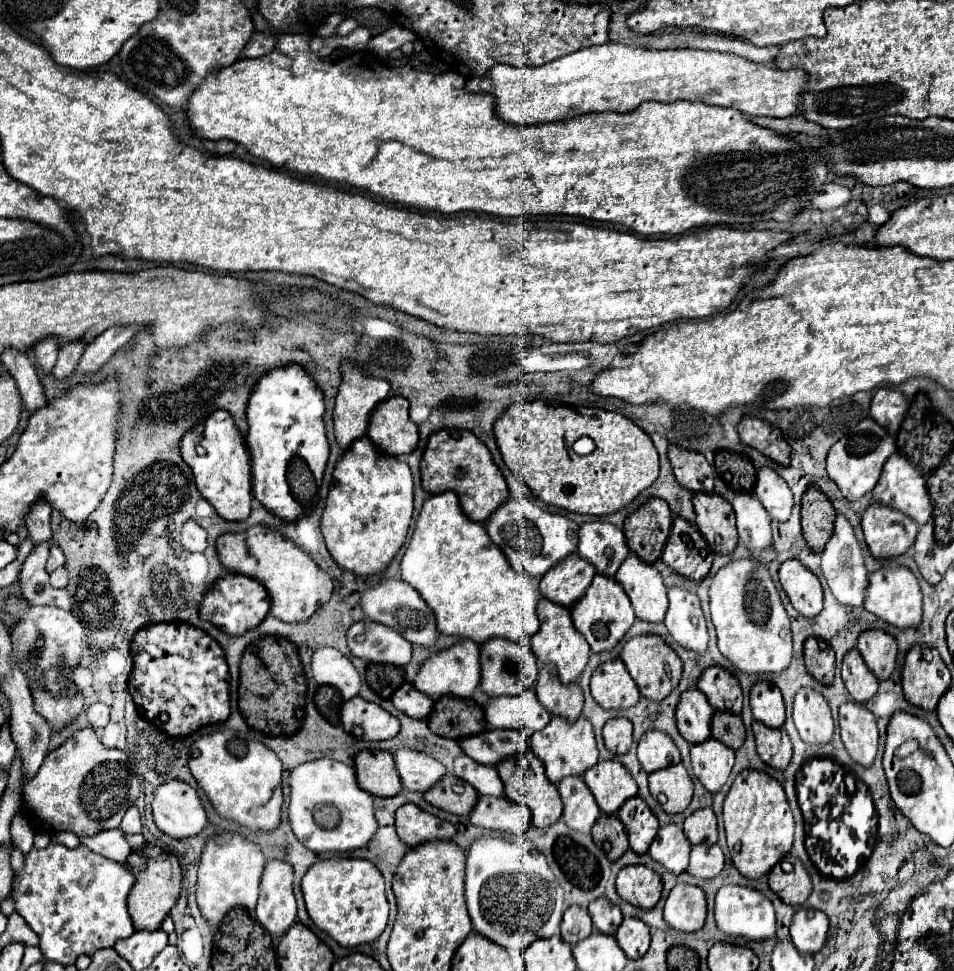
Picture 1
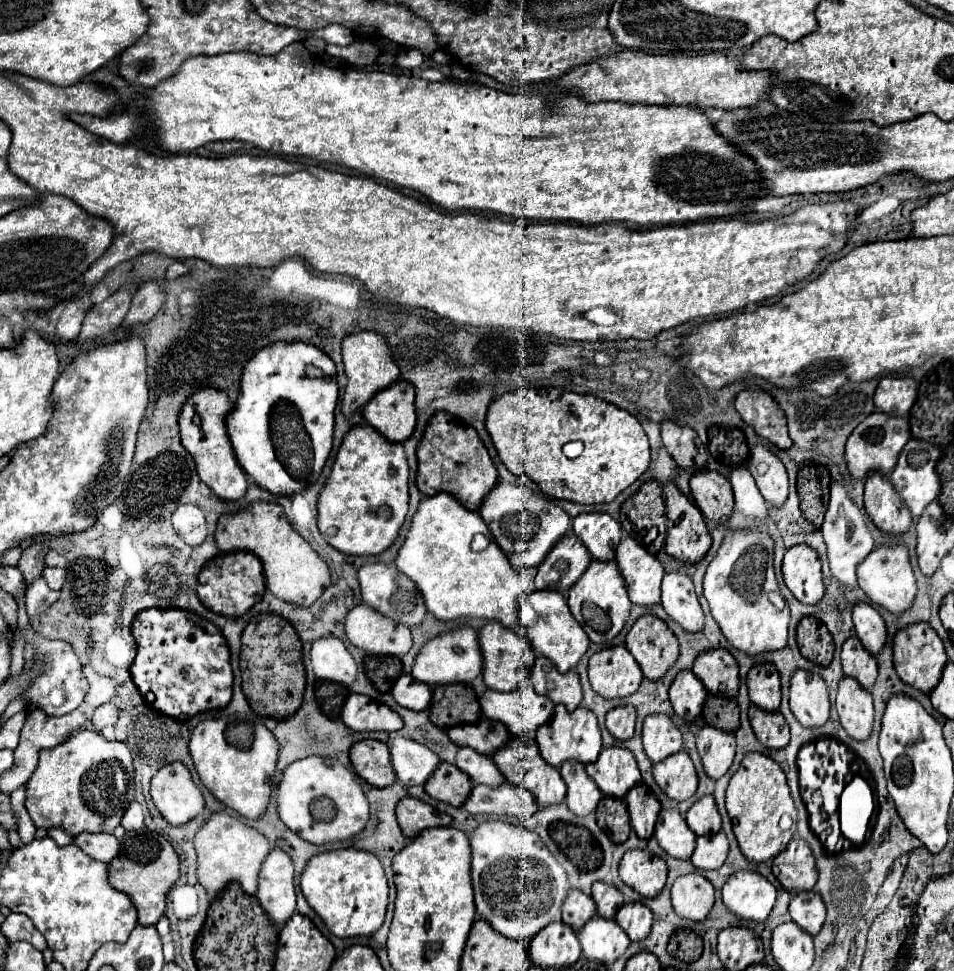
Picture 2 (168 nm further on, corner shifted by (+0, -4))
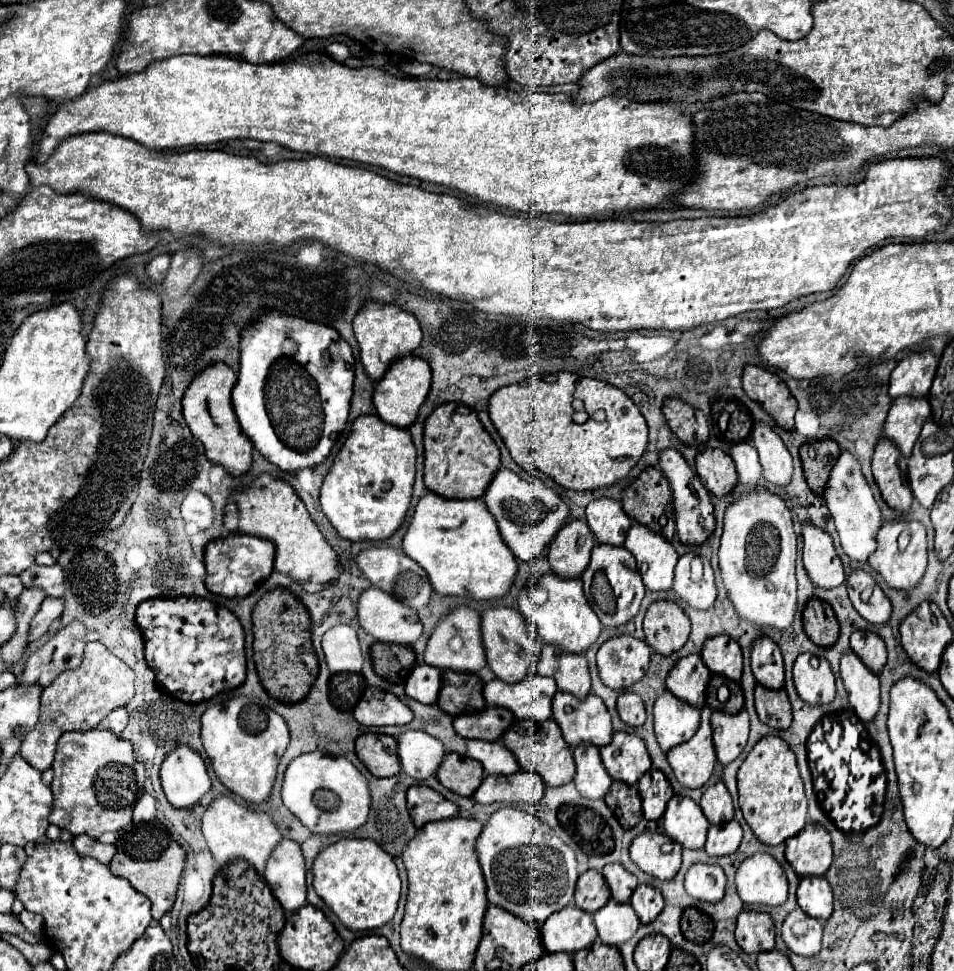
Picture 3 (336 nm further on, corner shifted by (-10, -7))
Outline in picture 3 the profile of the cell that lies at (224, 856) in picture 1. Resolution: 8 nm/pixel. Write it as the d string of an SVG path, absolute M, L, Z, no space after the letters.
M217 797L203 813L203 837L219 869L221 865L241 859L241 861L247 861L261 875L265 871L265 863L269 855L273 853L275 845L279 845L281 841L281 833L277 831L269 815L257 813L247 805L239 805L231 797Z

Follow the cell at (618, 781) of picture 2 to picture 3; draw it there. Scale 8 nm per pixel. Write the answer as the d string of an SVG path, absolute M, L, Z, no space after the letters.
M613 733L613 741L601 749L601 759L611 779L627 785L635 785L651 767L645 743L629 733Z

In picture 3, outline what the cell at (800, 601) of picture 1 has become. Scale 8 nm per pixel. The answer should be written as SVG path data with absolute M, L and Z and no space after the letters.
M813 525L803 527L803 565L809 581L819 589L833 589L845 583L843 565L831 537Z

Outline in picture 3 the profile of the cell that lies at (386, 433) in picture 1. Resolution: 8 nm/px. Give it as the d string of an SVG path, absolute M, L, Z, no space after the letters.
M413 355L397 359L391 365L391 369L387 369L383 379L375 385L373 405L377 409L379 419L393 427L401 427L401 429L411 427L419 415L419 407L423 405L429 393L429 387L431 387L431 369L423 359L413 357Z

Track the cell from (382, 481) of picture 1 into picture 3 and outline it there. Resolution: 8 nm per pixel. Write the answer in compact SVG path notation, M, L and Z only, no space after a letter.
M363 415L359 417L351 433L339 451L333 467L329 469L323 487L321 487L321 509L329 523L337 529L341 539L347 541L385 541L389 539L405 521L409 505L411 505L411 491L415 481L415 447L407 429L399 429L393 425L383 423L377 415Z

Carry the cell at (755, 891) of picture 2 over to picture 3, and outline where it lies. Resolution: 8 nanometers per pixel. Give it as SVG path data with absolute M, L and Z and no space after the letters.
M757 853L741 863L735 885L745 905L783 905L787 901L787 877L781 865L767 853Z

